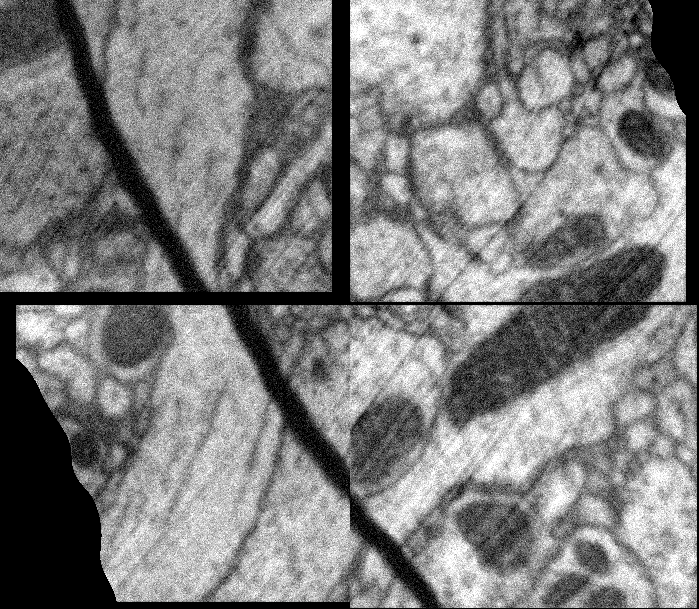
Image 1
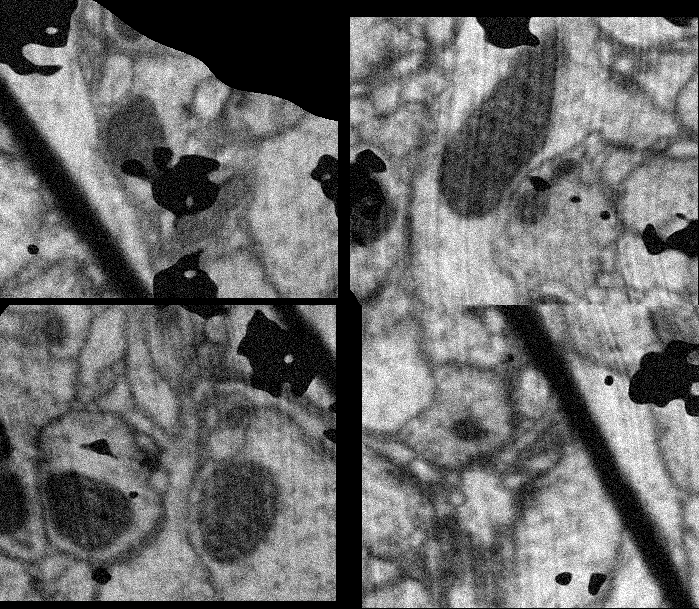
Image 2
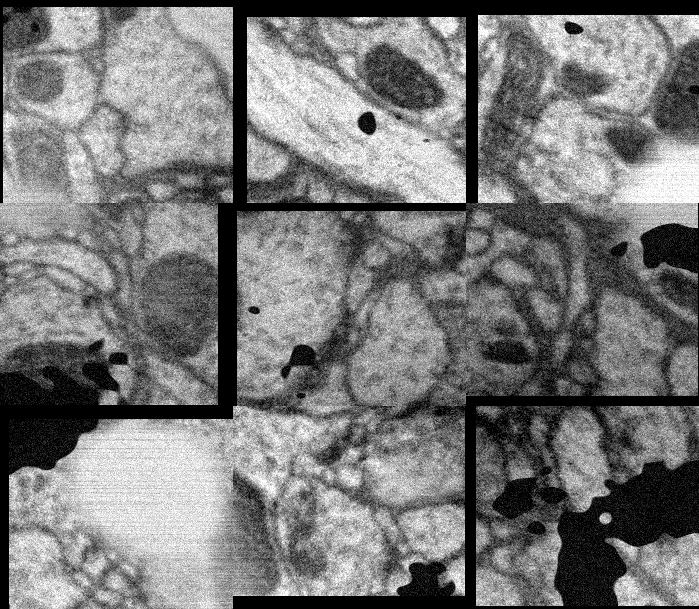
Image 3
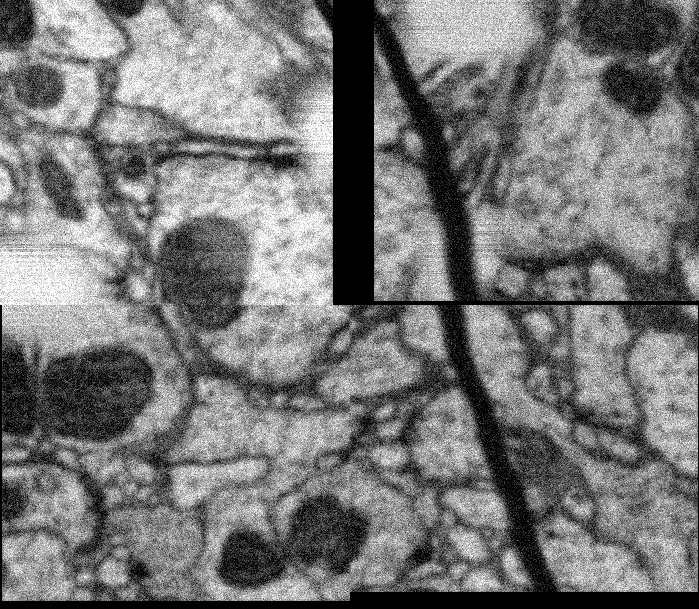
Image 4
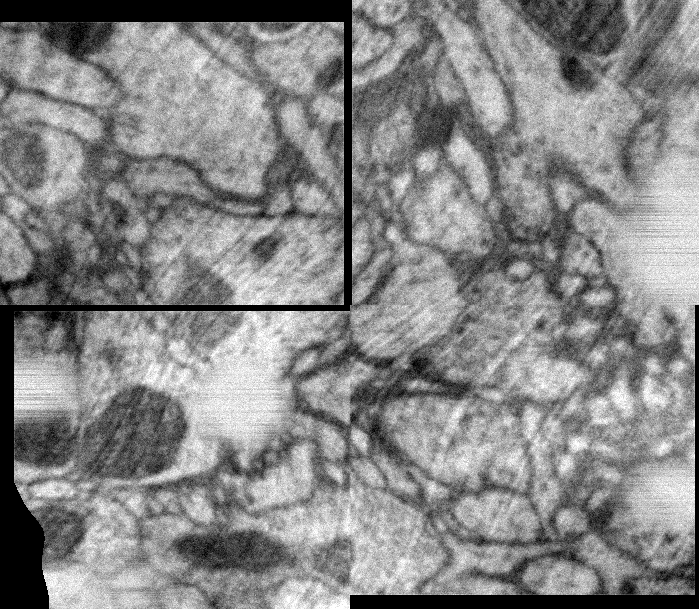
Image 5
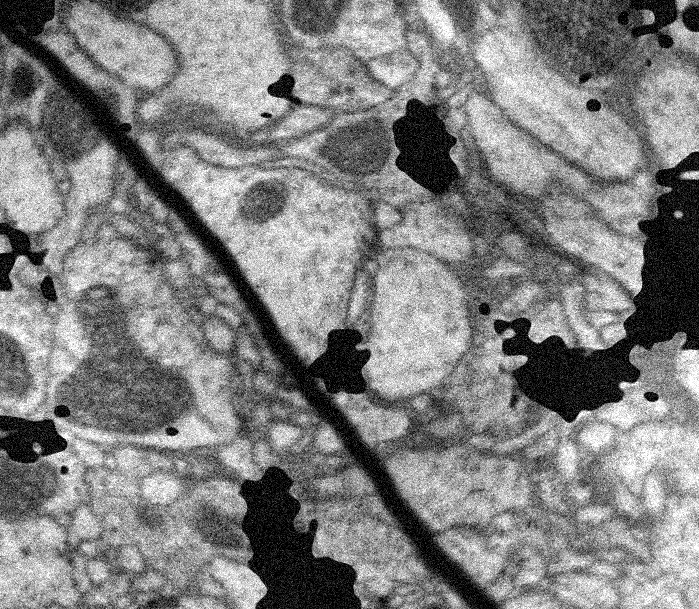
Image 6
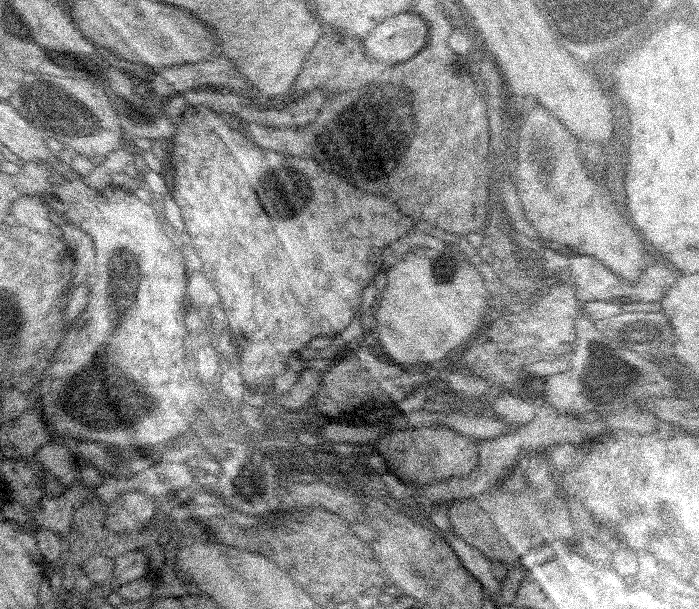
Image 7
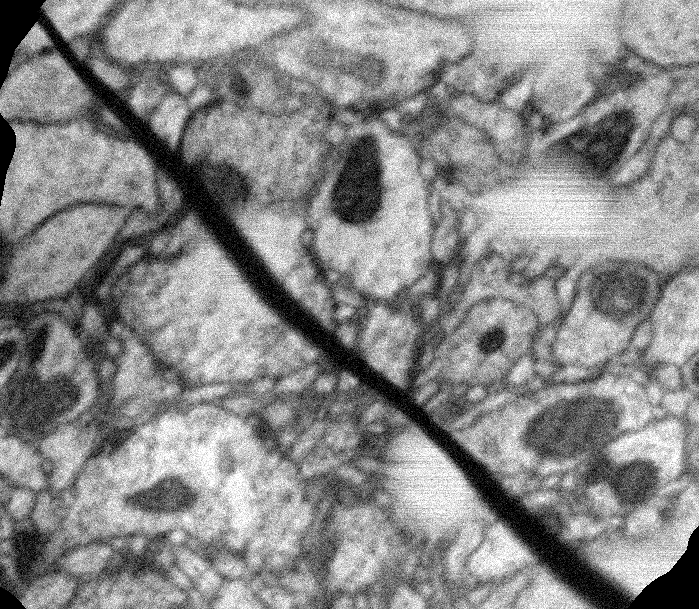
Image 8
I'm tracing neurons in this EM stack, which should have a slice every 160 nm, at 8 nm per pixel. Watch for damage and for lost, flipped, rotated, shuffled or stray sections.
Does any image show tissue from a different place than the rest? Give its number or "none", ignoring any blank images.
none

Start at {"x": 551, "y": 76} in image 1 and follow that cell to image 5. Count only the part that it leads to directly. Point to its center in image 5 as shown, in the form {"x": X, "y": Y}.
{"x": 562, "y": 580}

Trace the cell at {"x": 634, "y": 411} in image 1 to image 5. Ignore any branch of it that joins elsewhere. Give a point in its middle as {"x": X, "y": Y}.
{"x": 294, "y": 480}

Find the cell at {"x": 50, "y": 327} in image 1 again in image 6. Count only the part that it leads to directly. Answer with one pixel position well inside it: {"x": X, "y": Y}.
{"x": 396, "y": 70}

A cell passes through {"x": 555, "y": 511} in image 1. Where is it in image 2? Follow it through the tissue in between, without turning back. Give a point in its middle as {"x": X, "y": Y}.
{"x": 78, "y": 584}

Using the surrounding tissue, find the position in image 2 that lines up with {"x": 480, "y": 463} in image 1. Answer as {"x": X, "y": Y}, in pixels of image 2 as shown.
{"x": 141, "y": 545}

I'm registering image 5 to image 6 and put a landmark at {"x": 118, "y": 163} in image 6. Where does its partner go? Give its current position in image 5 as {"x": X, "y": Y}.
{"x": 84, "y": 218}

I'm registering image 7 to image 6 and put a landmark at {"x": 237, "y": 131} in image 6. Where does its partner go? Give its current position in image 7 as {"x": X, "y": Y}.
{"x": 248, "y": 111}

